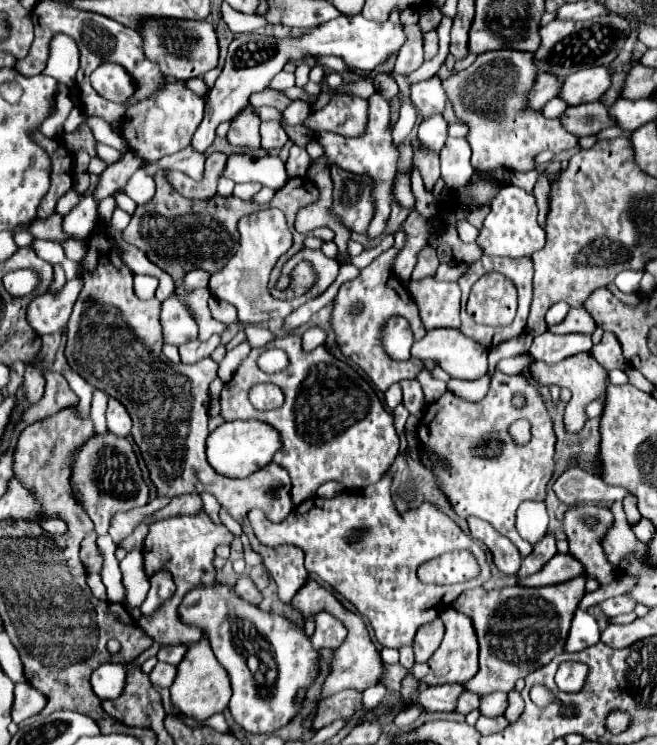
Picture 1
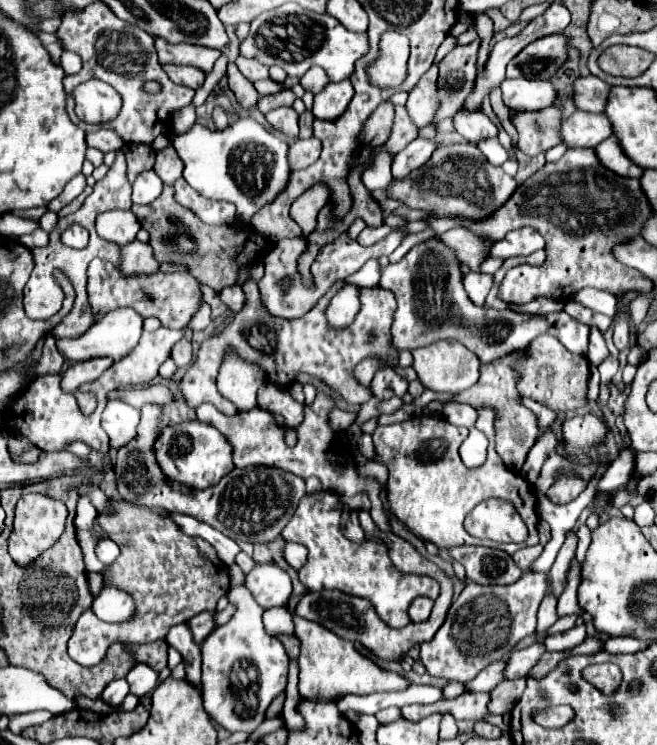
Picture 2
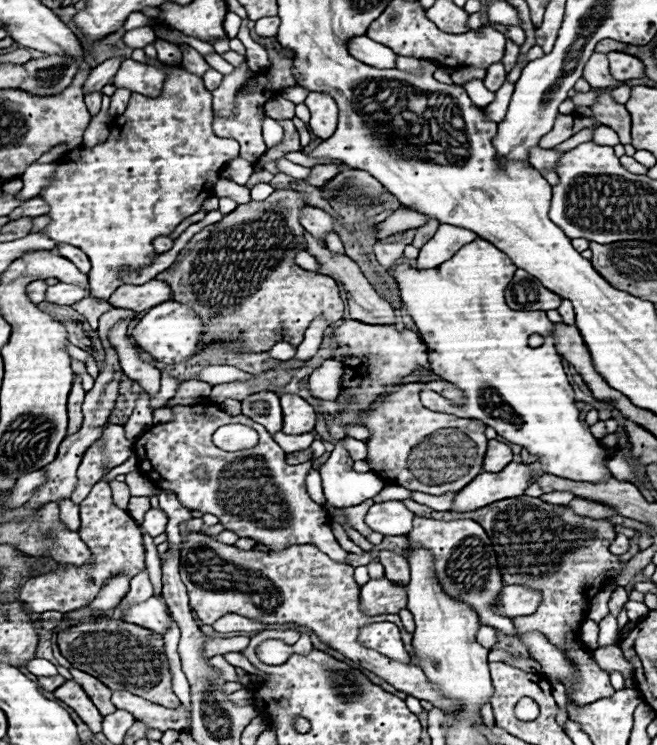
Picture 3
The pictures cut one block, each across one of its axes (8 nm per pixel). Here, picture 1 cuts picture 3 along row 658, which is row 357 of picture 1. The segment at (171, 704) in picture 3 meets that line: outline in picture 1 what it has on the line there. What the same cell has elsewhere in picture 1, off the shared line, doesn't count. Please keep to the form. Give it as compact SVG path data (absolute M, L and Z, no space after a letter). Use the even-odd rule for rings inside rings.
M96 230L88 244L88 254L82 260L84 288L74 304L74 312L68 320L68 342L66 342L66 358L72 370L76 370L90 386L104 390L112 398L120 400L132 416L132 438L142 450L144 462L150 470L150 478L158 490L158 496L180 496L186 492L212 492L220 506L228 508L236 520L248 524L246 514L252 508L260 508L268 520L282 522L294 508L290 498L290 474L286 468L270 462L256 474L248 478L228 478L216 474L206 460L206 438L208 429L210 397L208 389L216 372L218 364L210 358L204 358L196 364L174 364L160 350L160 300L140 300L132 288L132 270L120 258L120 250L108 240L106 232ZM152 448L158 448L158 456L152 456Z

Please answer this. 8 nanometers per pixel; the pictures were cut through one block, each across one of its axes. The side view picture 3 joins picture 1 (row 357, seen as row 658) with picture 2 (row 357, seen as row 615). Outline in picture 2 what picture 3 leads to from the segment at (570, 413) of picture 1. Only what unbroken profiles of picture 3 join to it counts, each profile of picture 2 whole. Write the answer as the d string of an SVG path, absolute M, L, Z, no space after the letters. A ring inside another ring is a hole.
M538 336L526 350L530 352L530 358L518 362L516 366L520 372L518 390L524 398L532 398L554 412L568 412L586 406L586 388L590 378L590 364L586 356L568 352L552 336Z

